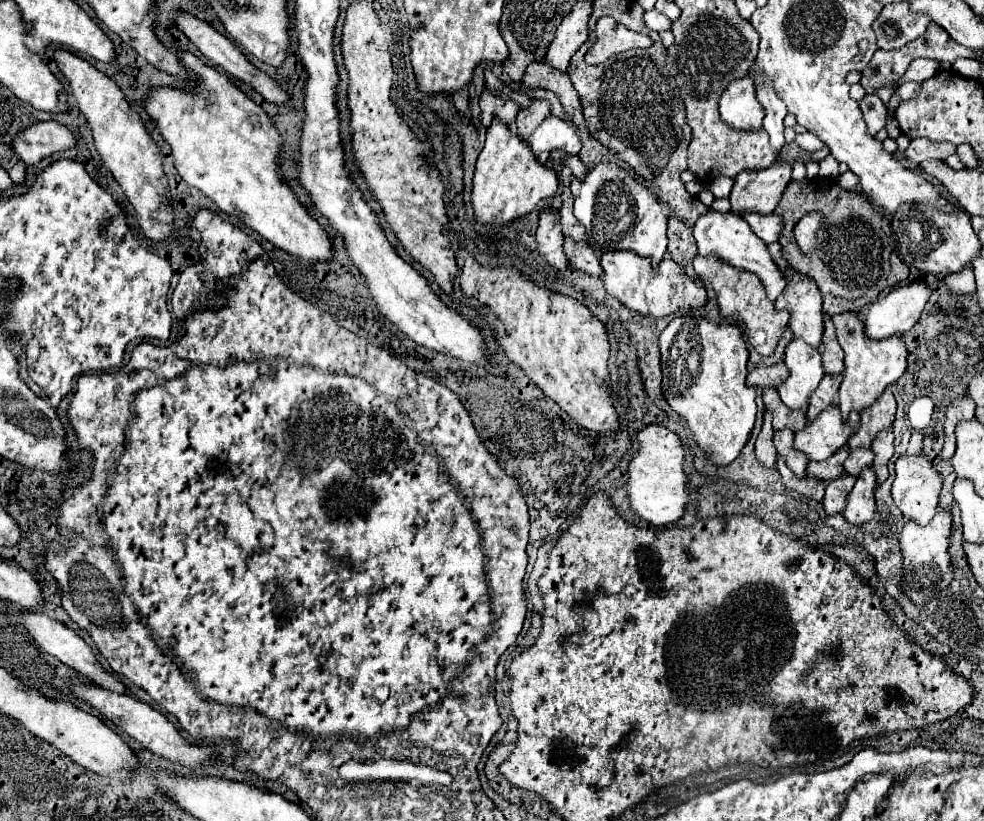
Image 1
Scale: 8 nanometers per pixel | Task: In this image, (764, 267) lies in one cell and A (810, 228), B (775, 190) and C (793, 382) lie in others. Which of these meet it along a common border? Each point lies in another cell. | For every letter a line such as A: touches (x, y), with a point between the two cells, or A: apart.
A: apart
B: touches (736, 212)
C: apart

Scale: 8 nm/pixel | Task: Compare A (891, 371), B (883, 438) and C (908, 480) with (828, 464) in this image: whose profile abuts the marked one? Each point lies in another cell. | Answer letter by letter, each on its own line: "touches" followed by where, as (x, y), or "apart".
A: apart
B: apart
C: apart

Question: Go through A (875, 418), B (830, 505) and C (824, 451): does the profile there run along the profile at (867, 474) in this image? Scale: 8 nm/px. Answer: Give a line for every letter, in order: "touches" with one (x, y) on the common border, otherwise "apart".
A: apart
B: touches (847, 494)
C: apart

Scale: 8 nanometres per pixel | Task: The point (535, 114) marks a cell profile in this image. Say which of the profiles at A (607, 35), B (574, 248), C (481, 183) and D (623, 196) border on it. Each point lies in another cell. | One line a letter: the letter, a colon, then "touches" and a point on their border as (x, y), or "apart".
A: apart
B: apart
C: touches (521, 137)
D: apart

